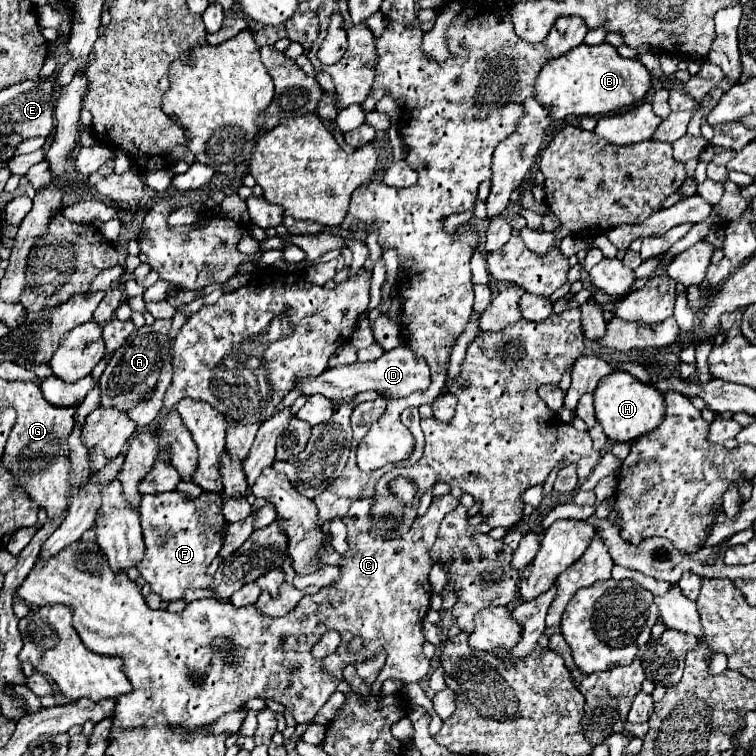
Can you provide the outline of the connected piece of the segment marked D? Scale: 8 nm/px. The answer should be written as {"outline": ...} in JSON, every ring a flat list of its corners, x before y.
{"outline":[[400,345,400,347,384,353,376,361,370,361,370,363,356,361,350,365,338,365,334,369,326,369,318,377,310,377,310,379,306,377,306,379,298,381,298,387,306,395,320,393,332,401,352,399,352,397,356,397,356,393,368,391,368,389,378,391,378,395,382,395,386,399,400,399,400,397,408,397,414,391,426,391,430,387,430,367,424,357,416,357,416,353,410,347]]}

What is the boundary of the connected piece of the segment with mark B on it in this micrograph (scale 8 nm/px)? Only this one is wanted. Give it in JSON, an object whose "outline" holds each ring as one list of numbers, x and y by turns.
{"outline":[[582,43,572,49,572,53,564,53,542,67,536,81,536,101,550,107,550,115,554,119,562,119,566,115,610,115,642,103,650,85,650,73,640,61,622,59,608,43,594,47]]}

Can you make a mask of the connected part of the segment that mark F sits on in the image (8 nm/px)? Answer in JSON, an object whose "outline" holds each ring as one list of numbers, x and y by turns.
{"outline":[[158,493,158,495,144,495,140,501,140,515,142,515,142,531,144,531,144,543,146,553,142,561,136,563,136,569,144,577,146,583,152,585,152,591,162,597,162,601,176,601,182,599,186,589,210,589,214,583,214,577,206,573,212,559,218,555,222,547,220,533,224,529,224,517,220,515,222,503,218,501,218,493,204,493,198,499,186,499,182,493]]}

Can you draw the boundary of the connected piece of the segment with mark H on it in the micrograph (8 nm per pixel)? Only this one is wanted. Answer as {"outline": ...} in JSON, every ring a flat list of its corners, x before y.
{"outline":[[614,371,598,383,598,389,594,393,594,407,596,419,602,425,608,439,630,441,656,429,662,423,666,405,664,395,658,389,654,389,654,385,646,385,626,371]]}

